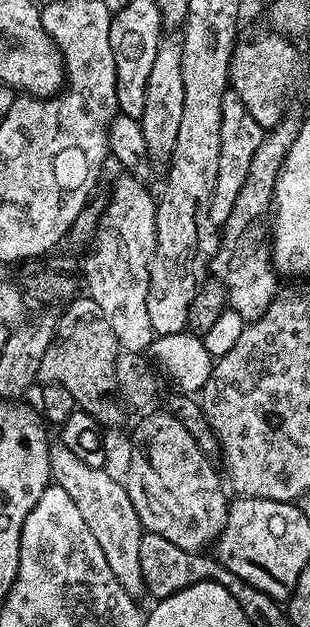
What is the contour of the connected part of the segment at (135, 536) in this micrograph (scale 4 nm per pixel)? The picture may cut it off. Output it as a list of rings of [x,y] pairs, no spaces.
[[[61,441],[50,444],[50,471],[52,482],[68,492],[69,499],[73,500],[77,511],[81,511],[81,519],[85,519],[89,531],[93,531],[93,539],[97,539],[97,544],[100,545],[101,552],[105,555],[105,563],[109,563],[109,571],[113,571],[117,583],[121,583],[121,587],[125,587],[125,591],[131,597],[142,598],[145,590],[141,575],[141,539],[145,530],[141,519],[137,519],[137,511],[133,511],[133,502],[129,499],[124,484],[107,473],[106,468],[90,467],[81,459],[77,459],[77,455],[74,455],[73,451],[65,447]]]

